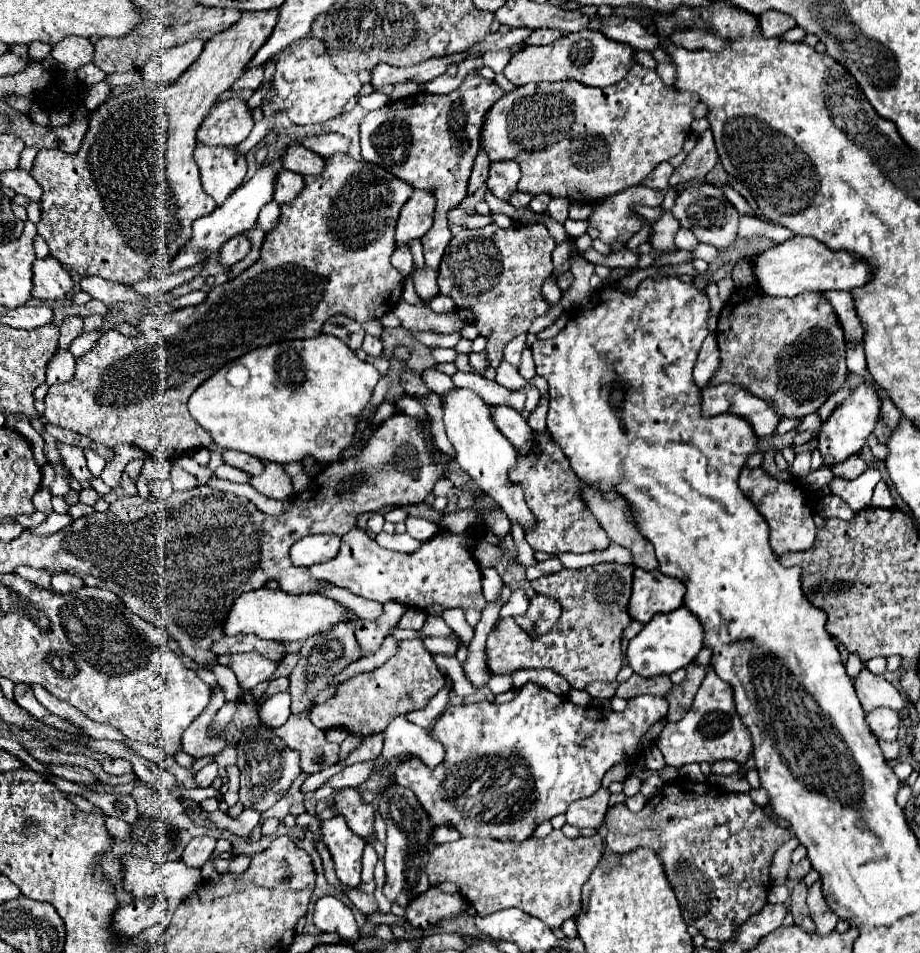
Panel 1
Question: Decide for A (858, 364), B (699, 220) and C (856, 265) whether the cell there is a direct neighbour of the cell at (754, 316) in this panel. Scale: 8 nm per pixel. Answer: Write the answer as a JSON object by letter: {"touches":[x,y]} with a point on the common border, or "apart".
{"A":{"touches":[845,356]},"B":"apart","C":{"touches":[784,296]}}

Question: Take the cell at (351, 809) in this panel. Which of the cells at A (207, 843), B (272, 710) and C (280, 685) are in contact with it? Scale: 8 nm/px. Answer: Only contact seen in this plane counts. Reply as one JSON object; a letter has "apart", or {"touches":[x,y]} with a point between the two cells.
{"A":"apart","B":"apart","C":"apart"}

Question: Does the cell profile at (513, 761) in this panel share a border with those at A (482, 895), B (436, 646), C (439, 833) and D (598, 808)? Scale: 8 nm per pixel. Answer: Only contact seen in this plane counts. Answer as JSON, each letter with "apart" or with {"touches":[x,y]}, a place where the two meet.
{"A":{"touches":[496,839]},"B":"apart","C":{"touches":[449,826]},"D":{"touches":[582,798]}}

